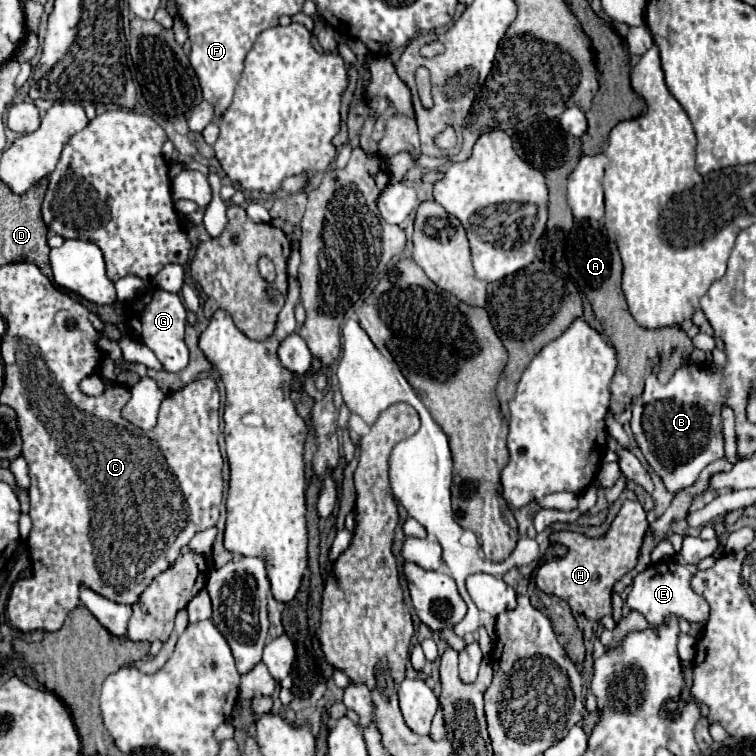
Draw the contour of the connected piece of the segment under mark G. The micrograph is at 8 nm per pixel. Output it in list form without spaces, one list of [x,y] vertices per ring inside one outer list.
[[[152,288],[138,300],[134,300],[128,308],[128,320],[138,340],[142,340],[162,362],[164,370],[178,372],[188,364],[188,346],[184,342],[184,328],[186,328],[186,308],[178,294]]]

